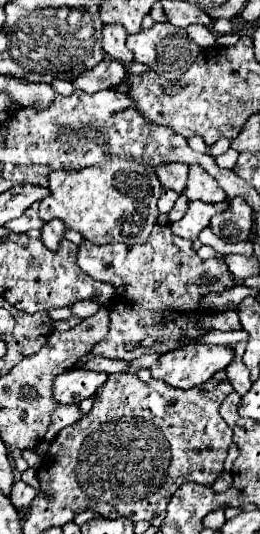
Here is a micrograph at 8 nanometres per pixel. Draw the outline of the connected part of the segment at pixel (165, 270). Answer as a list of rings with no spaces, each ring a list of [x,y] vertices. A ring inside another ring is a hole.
[[[156,225],[150,239],[142,245],[94,245],[90,241],[84,241],[78,251],[78,265],[96,281],[114,283],[118,289],[116,295],[124,299],[124,302],[116,302],[111,306],[110,333],[106,341],[100,341],[92,351],[110,359],[134,361],[144,353],[166,353],[170,349],[178,349],[178,337],[182,331],[192,333],[192,339],[196,339],[204,333],[198,331],[198,321],[204,315],[219,312],[200,309],[198,299],[204,293],[222,291],[236,285],[234,277],[228,271],[228,265],[222,259],[200,259],[192,249],[192,241],[174,237],[168,225]],[[202,275],[210,275],[212,281],[208,285],[202,285]],[[146,337],[154,341],[148,341],[148,345],[142,343],[142,339]],[[126,343],[134,343],[134,349],[126,351]]]

